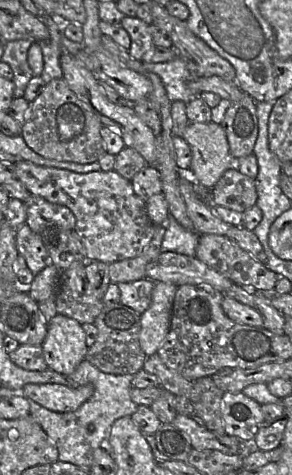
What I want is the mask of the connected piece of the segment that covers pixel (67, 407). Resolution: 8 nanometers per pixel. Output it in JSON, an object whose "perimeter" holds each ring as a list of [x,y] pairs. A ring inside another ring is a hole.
{"perimeter":[[[26,384],[21,394],[41,406],[58,413],[76,411],[89,400],[94,393],[94,386],[86,384],[77,388],[60,384]]]}

